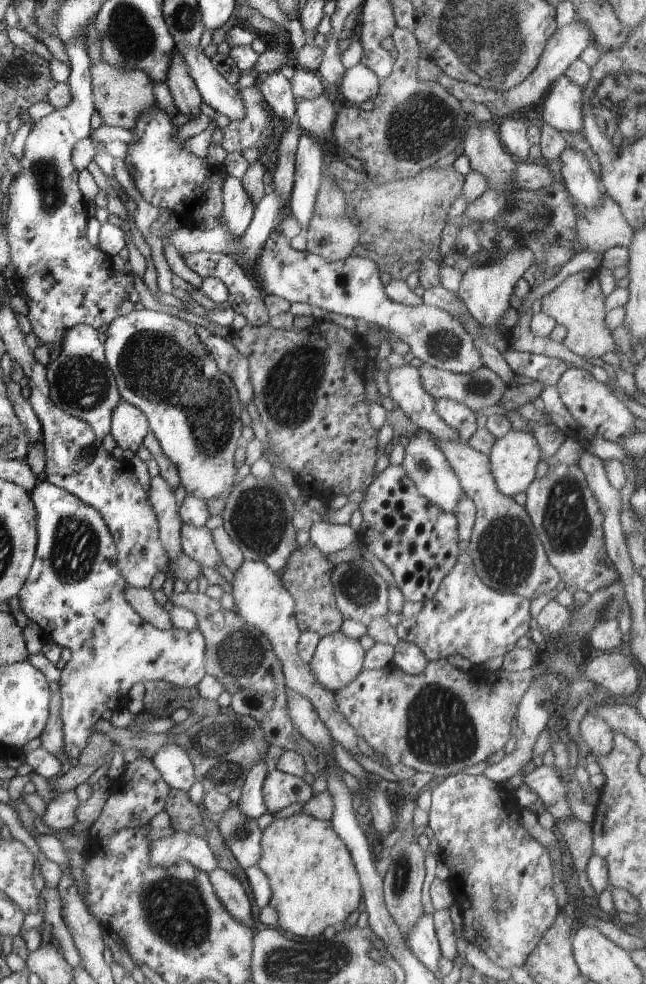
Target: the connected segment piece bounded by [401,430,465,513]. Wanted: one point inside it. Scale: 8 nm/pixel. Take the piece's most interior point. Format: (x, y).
(425, 464)

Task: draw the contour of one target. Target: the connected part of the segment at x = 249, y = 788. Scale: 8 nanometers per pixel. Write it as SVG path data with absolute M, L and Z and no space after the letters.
M266 755L262 756L262 758L252 766L252 770L248 772L248 777L242 787L242 796L240 796L237 804L238 810L240 810L246 818L254 818L254 820L257 820L260 816L267 813L263 798L264 780L266 780L266 776L268 776L265 762Z

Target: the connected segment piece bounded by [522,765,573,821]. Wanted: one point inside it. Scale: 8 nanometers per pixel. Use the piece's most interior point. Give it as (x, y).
(544, 782)

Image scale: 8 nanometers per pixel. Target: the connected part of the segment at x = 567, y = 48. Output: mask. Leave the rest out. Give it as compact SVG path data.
M581 21L579 22L570 22L567 26L562 26L562 28L557 28L554 32L554 36L548 40L546 48L544 48L544 53L540 56L540 60L534 71L523 81L506 90L506 92L494 91L491 89L482 88L479 85L472 85L466 82L458 82L458 80L453 80L448 78L442 80L440 85L450 90L450 93L462 104L472 104L472 103L481 103L492 112L494 117L510 117L511 114L518 110L524 110L525 107L534 106L534 104L540 103L544 100L550 86L560 78L564 76L566 70L580 58L580 54L590 45L590 30L587 28L586 24Z

